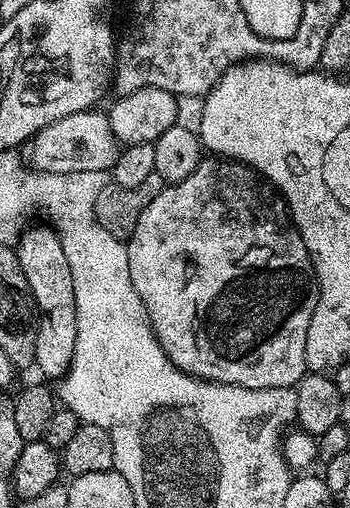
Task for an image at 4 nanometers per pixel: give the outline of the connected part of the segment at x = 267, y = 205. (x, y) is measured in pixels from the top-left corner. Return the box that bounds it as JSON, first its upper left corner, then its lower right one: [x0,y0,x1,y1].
[126,156,318,388]

